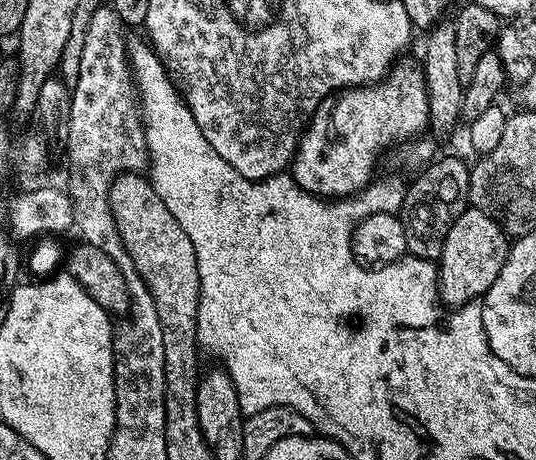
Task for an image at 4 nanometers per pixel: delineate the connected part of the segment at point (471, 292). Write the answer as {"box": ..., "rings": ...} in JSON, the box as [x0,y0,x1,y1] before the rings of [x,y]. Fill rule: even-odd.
{"box":[438,207,510,310],"rings":[[[474,207],[465,208],[462,215],[450,226],[442,254],[438,261],[438,287],[441,305],[455,310],[463,304],[479,301],[488,293],[488,287],[498,278],[508,257],[510,237],[492,216]]]}

